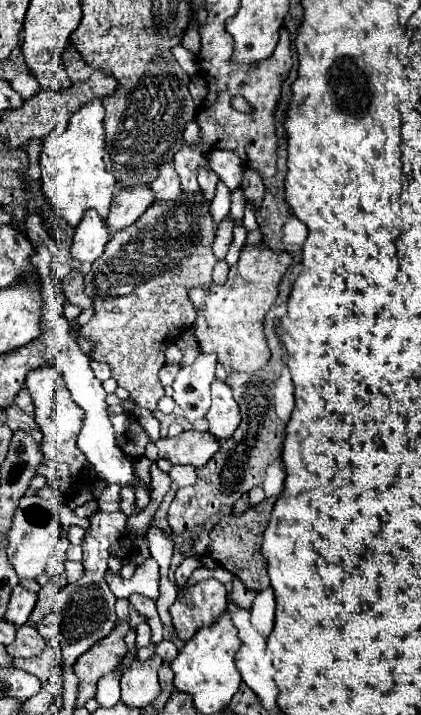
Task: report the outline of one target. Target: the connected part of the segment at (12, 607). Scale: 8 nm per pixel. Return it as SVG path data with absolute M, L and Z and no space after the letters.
M18 584L10 594L10 604L4 618L16 626L22 626L28 620L34 604L36 604L36 592L30 592Z

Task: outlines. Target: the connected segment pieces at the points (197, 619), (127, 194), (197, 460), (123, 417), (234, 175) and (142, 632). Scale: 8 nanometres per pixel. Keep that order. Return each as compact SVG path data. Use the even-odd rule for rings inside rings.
M202 580L198 584L192 584L192 586L186 586L184 590L178 592L178 598L176 602L170 606L170 616L172 616L172 624L174 624L174 630L176 630L176 636L180 640L190 640L196 630L212 624L228 606L228 600L226 600L226 588L222 582L218 580Z
M150 186L122 188L112 200L110 216L106 218L106 226L118 232L134 224L144 214L144 210L152 204L152 198L154 198L154 192Z
M188 430L174 438L160 438L156 446L158 456L166 458L170 464L192 464L198 468L214 456L214 452L220 448L220 442L208 432Z
M110 414L118 444L122 448L130 448L130 458L138 458L144 454L144 448L148 444L148 436L144 428L138 424L138 420L132 414Z
M212 150L210 152L210 168L218 174L220 180L226 182L230 192L234 192L234 188L240 186L244 168L242 168L242 160L236 152L232 152L232 150Z
M146 622L140 624L140 628L136 628L136 634L138 634L138 638L136 638L138 648L151 644L151 628L146 624Z

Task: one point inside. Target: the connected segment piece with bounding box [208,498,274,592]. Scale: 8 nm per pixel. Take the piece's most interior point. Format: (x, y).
(235, 541)

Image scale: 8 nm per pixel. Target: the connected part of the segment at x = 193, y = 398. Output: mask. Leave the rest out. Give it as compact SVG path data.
M200 354L194 364L180 368L174 388L174 402L184 410L188 422L196 422L206 416L210 406L210 384L214 380L216 354Z

